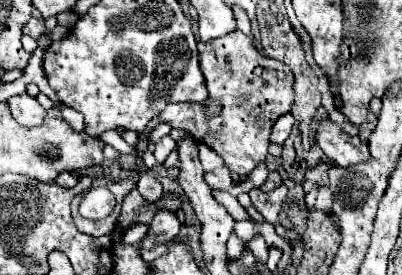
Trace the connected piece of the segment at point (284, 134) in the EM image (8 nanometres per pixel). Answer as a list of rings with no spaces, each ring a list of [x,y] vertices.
[[[284,114],[276,120],[274,128],[272,128],[272,134],[270,134],[270,140],[274,144],[284,144],[284,140],[290,136],[292,132],[292,126],[294,126],[294,118],[290,114]]]

